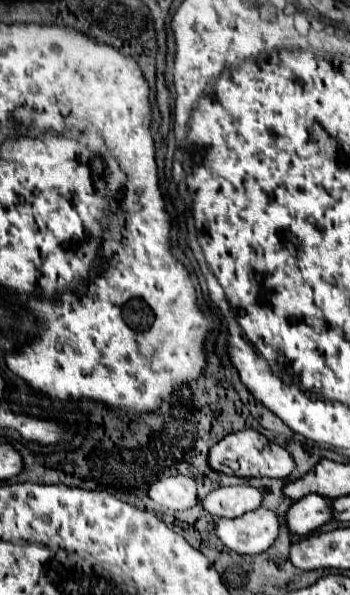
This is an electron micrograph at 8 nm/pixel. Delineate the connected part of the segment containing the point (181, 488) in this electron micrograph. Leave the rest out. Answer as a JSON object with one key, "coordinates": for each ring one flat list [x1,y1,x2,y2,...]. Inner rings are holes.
{"coordinates":[[168,477,168,479,160,479,156,483,152,483,148,495,160,503,162,507,168,509,190,509,198,503,198,489,196,489,196,481,192,477]]}

